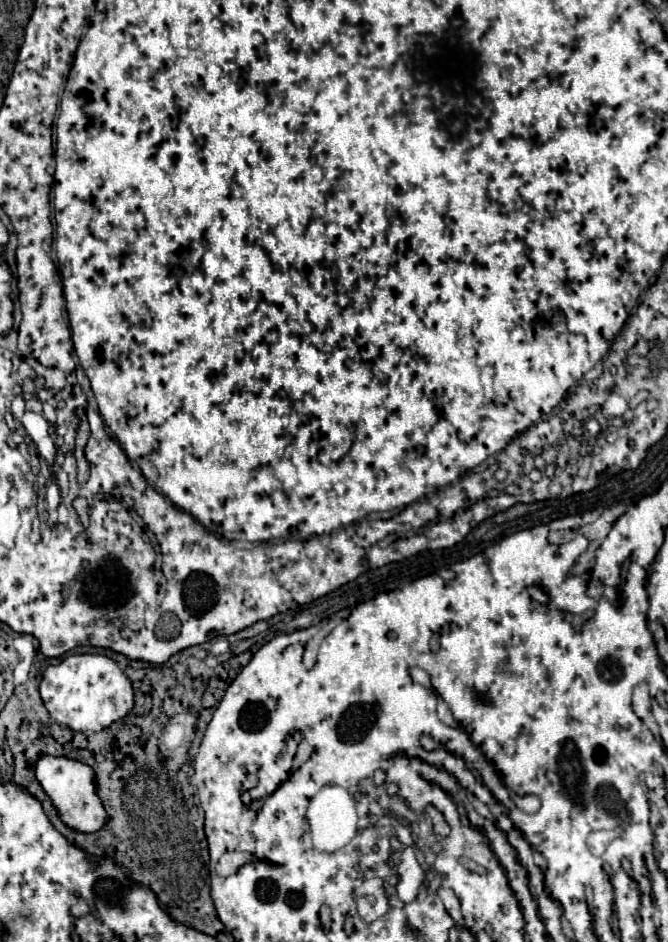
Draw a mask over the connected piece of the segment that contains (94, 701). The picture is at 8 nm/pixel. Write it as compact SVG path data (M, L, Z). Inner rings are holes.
M101 653L69 655L59 665L49 665L43 671L39 691L51 719L77 733L103 731L115 721L127 717L135 705L131 679L111 657Z

